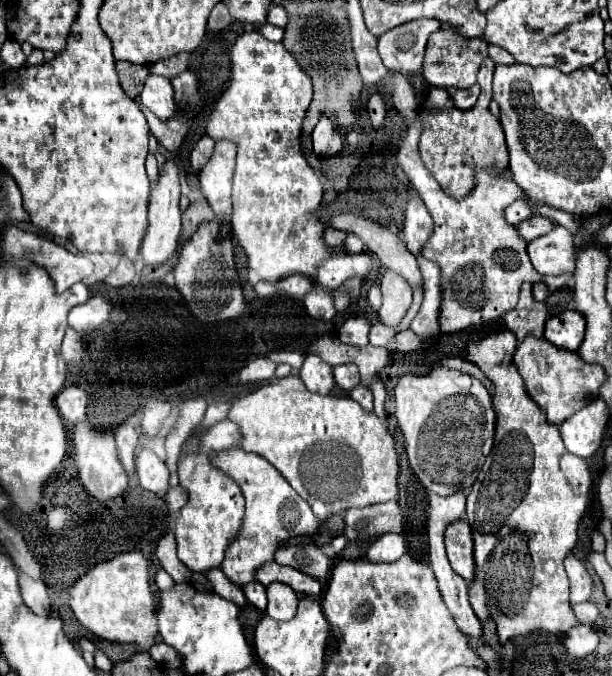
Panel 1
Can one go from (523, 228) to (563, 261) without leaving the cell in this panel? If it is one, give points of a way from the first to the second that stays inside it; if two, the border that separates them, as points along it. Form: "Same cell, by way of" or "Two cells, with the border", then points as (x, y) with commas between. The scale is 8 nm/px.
Two cells, with the border (527, 242), (533, 241), (534, 239), (536, 239), (536, 237), (547, 235), (550, 231), (552, 231), (552, 229), (555, 229), (557, 226)

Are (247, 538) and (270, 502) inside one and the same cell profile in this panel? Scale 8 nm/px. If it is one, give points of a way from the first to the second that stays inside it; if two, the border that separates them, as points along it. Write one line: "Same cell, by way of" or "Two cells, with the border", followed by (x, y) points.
Same cell, by way of (256, 518)

